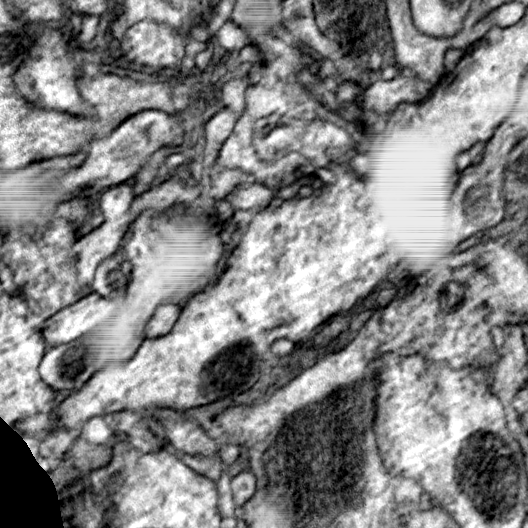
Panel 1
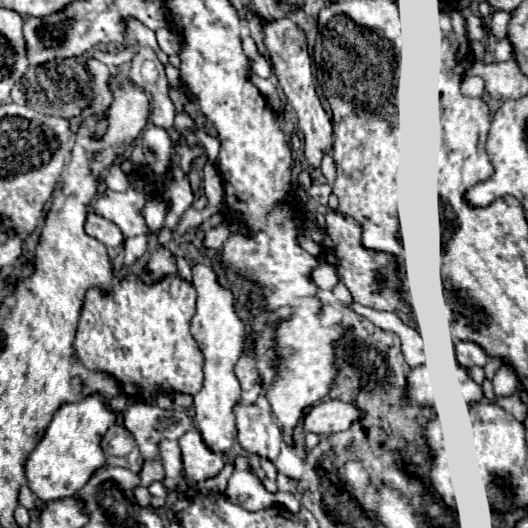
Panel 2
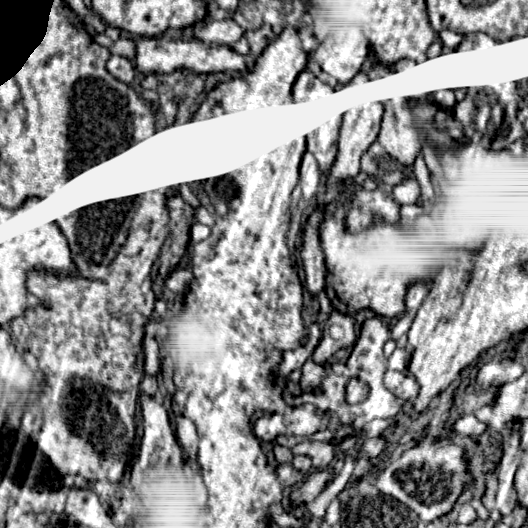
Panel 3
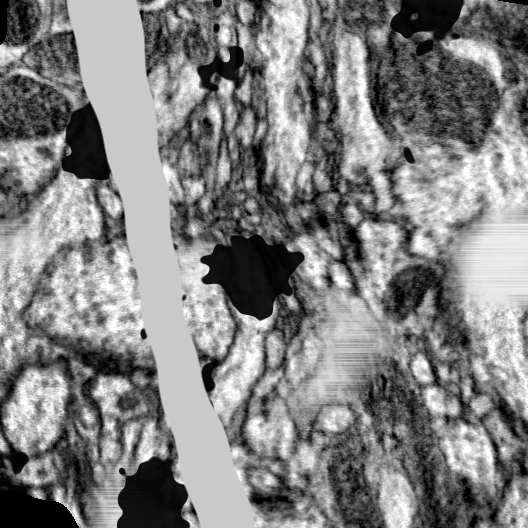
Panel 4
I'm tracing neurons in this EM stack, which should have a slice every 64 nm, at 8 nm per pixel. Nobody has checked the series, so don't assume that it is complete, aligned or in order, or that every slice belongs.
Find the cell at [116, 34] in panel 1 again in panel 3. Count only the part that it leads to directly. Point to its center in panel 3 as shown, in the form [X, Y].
[517, 400]

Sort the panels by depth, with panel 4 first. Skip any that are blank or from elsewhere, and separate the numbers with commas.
4, 2, 3, 1

